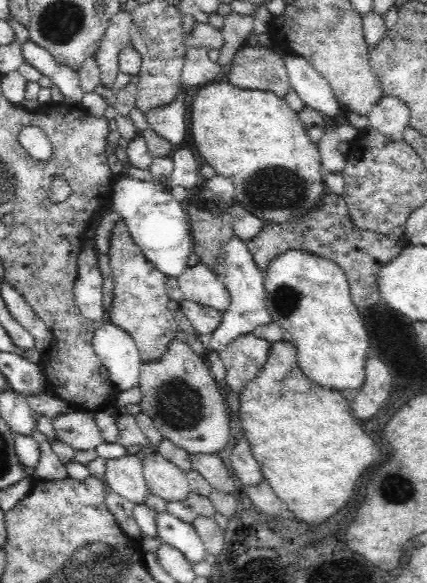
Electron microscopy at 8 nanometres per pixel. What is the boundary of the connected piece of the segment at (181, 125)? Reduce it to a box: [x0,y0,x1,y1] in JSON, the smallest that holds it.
[146,92,187,148]

